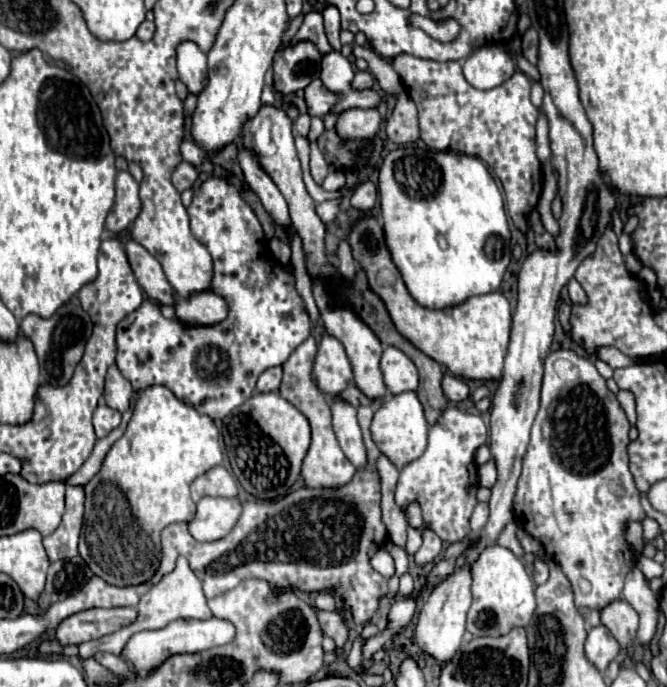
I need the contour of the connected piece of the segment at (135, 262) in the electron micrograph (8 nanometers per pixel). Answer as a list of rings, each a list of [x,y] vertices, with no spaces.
[[[140,243],[136,245],[126,245],[126,255],[130,261],[130,267],[136,275],[138,285],[146,291],[146,295],[158,303],[174,305],[174,289],[170,287],[162,265],[154,255],[150,255]]]

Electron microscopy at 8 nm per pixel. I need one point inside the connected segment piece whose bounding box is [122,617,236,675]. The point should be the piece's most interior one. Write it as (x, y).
(145, 651)

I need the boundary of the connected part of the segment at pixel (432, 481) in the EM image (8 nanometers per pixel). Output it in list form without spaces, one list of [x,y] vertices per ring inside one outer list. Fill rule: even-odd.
[[[450,405],[440,415],[438,423],[430,427],[428,447],[424,455],[414,459],[400,471],[396,487],[396,503],[402,509],[406,509],[408,503],[418,501],[422,507],[424,521],[446,543],[460,541],[470,531],[470,515],[478,503],[476,501],[478,467],[474,463],[474,453],[486,441],[488,441],[488,429],[480,419],[480,415],[464,413]]]

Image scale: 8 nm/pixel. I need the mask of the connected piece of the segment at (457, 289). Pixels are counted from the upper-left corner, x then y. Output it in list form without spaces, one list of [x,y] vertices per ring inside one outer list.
[[[400,147],[386,155],[378,177],[386,245],[410,295],[424,307],[444,309],[458,305],[474,295],[486,295],[500,289],[506,267],[512,259],[510,227],[504,213],[504,201],[494,177],[478,157]]]

